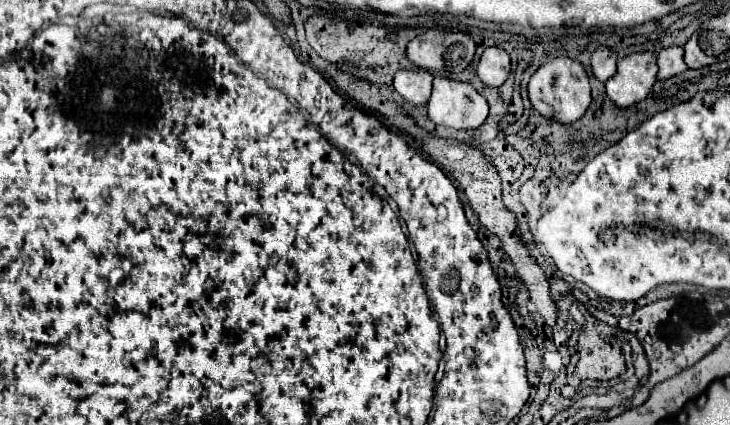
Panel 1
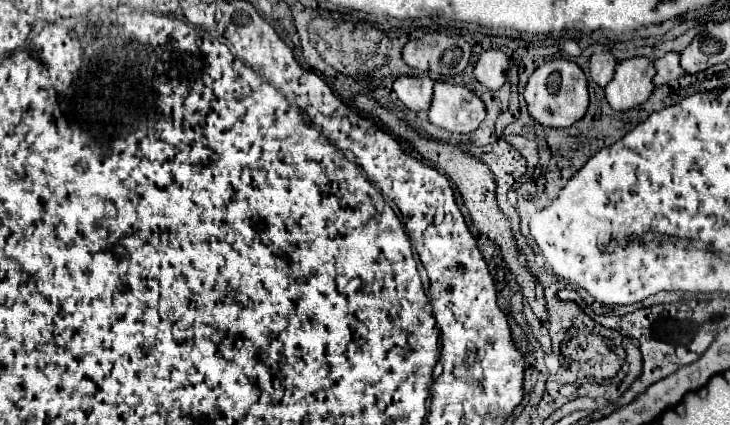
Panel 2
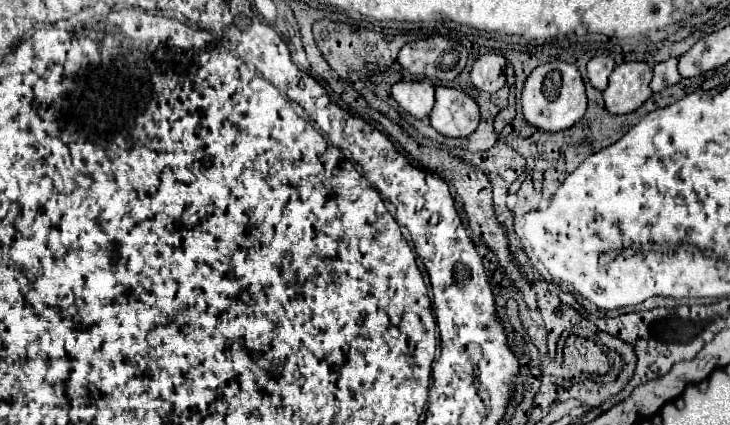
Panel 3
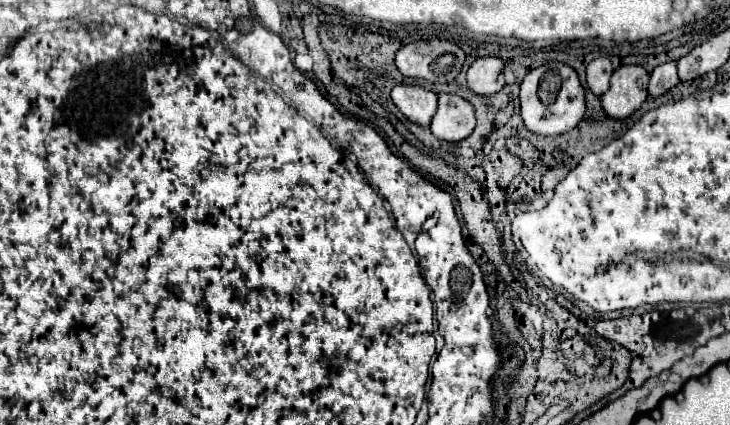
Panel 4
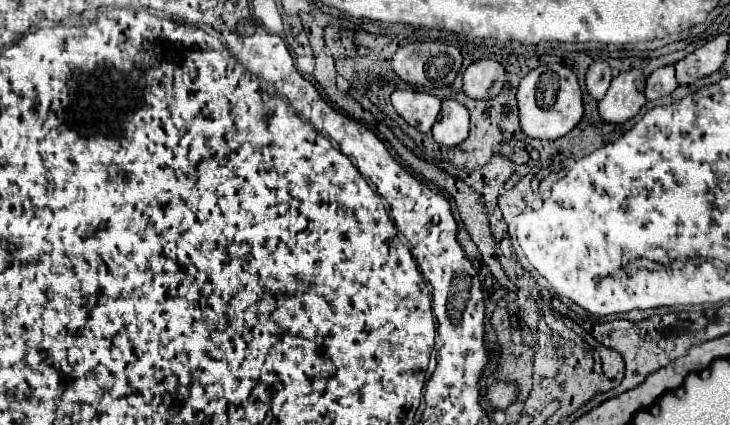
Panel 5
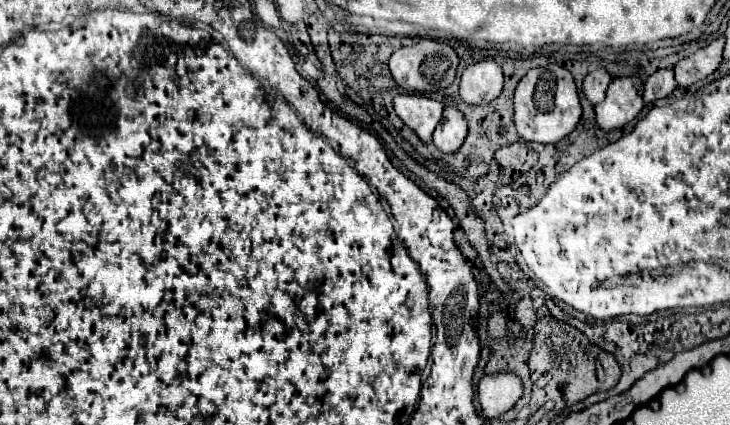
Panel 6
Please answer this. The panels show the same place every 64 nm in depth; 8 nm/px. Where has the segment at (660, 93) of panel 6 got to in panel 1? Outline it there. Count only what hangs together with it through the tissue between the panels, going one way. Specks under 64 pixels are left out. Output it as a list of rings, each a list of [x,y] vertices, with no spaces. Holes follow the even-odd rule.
[[[672,46],[672,48],[666,48],[658,54],[658,80],[664,80],[664,78],[672,78],[676,74],[682,74],[686,70],[686,64],[682,60],[682,54],[684,50],[678,48],[678,46]]]

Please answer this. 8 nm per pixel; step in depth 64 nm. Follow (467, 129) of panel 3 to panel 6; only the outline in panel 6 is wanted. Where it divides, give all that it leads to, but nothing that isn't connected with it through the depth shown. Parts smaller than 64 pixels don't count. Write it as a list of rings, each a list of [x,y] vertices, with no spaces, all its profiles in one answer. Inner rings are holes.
[[[446,106],[442,122],[434,132],[434,146],[444,154],[454,154],[456,150],[460,150],[466,134],[468,128],[464,116],[454,106]]]

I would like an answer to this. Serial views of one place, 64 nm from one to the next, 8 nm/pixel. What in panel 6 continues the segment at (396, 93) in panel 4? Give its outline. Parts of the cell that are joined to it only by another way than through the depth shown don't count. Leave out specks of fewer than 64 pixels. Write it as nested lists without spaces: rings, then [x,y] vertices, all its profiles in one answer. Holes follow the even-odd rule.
[[[402,94],[394,98],[394,110],[402,118],[402,122],[416,132],[422,142],[432,142],[432,134],[442,120],[444,106],[436,100],[424,96]]]

